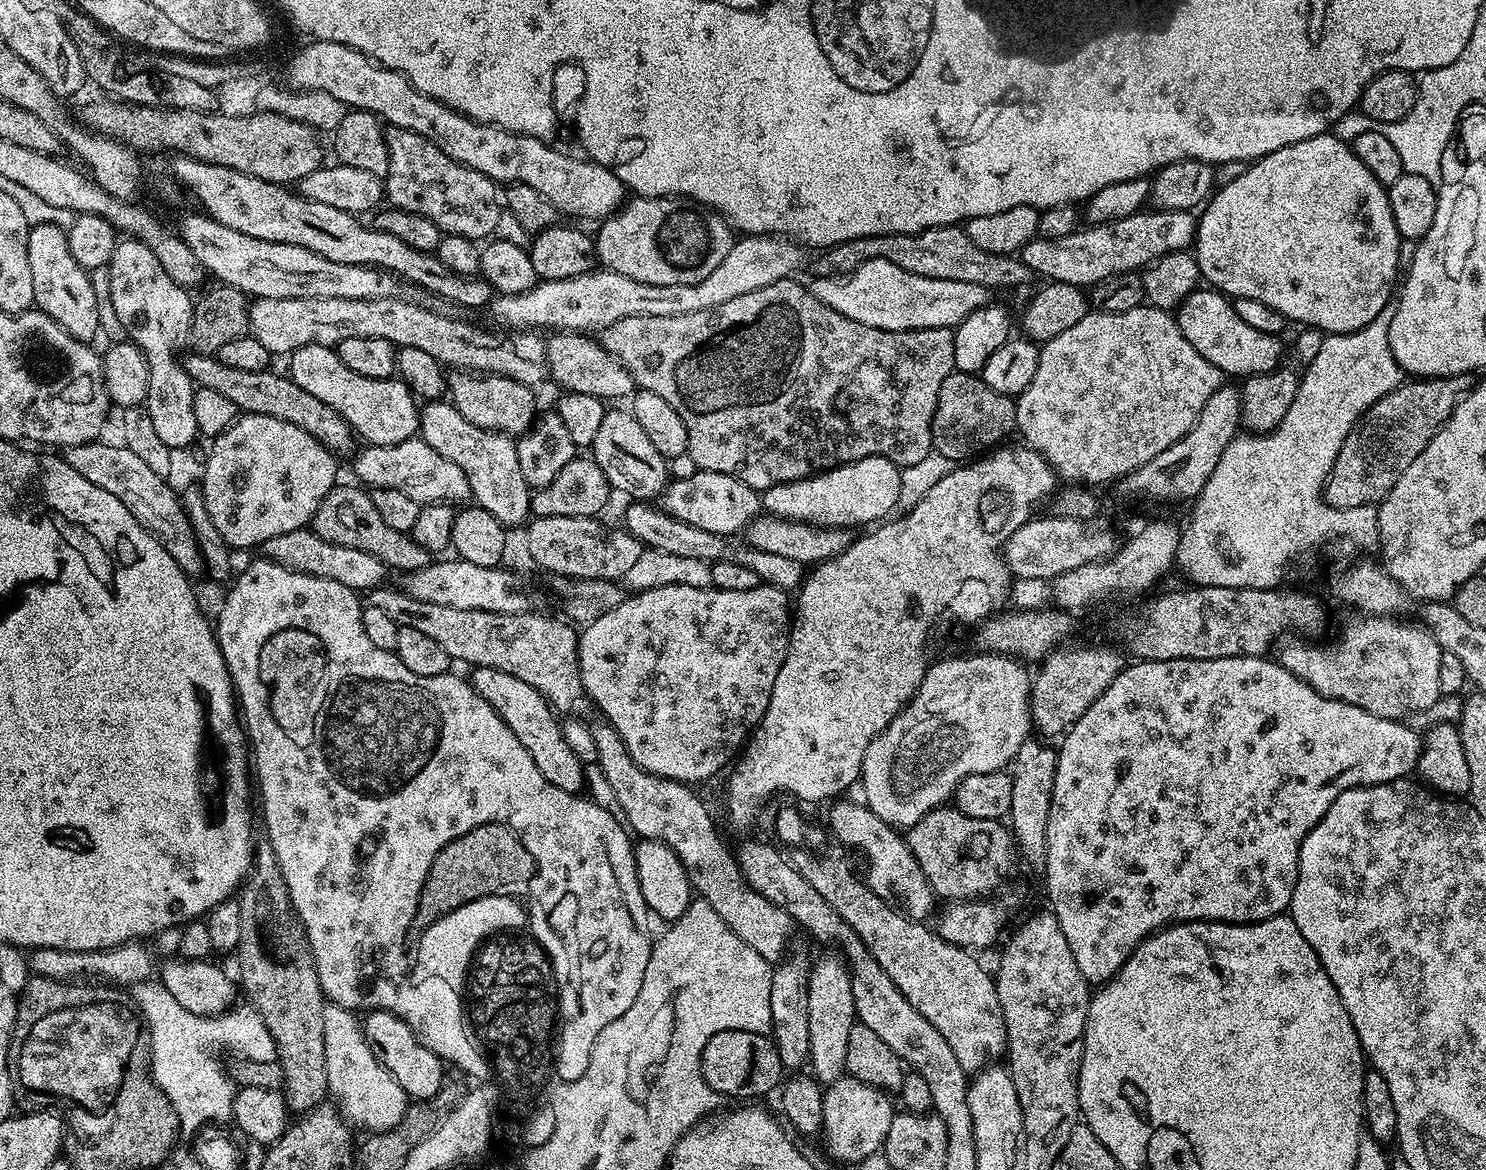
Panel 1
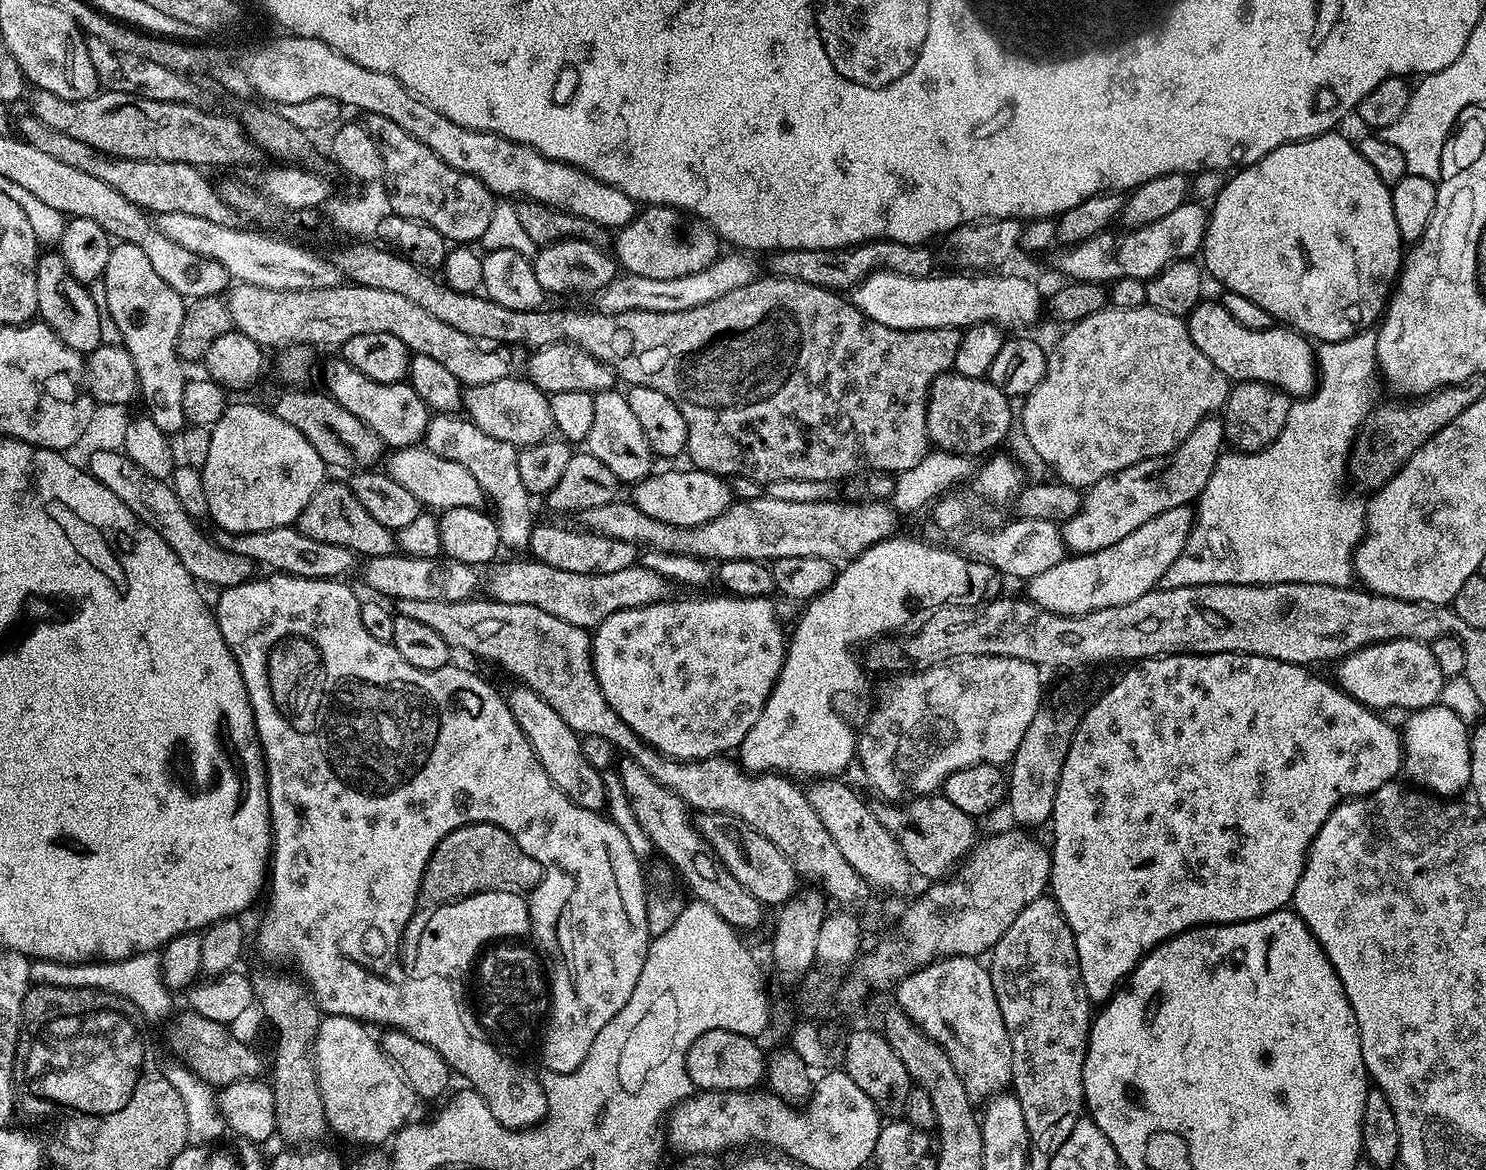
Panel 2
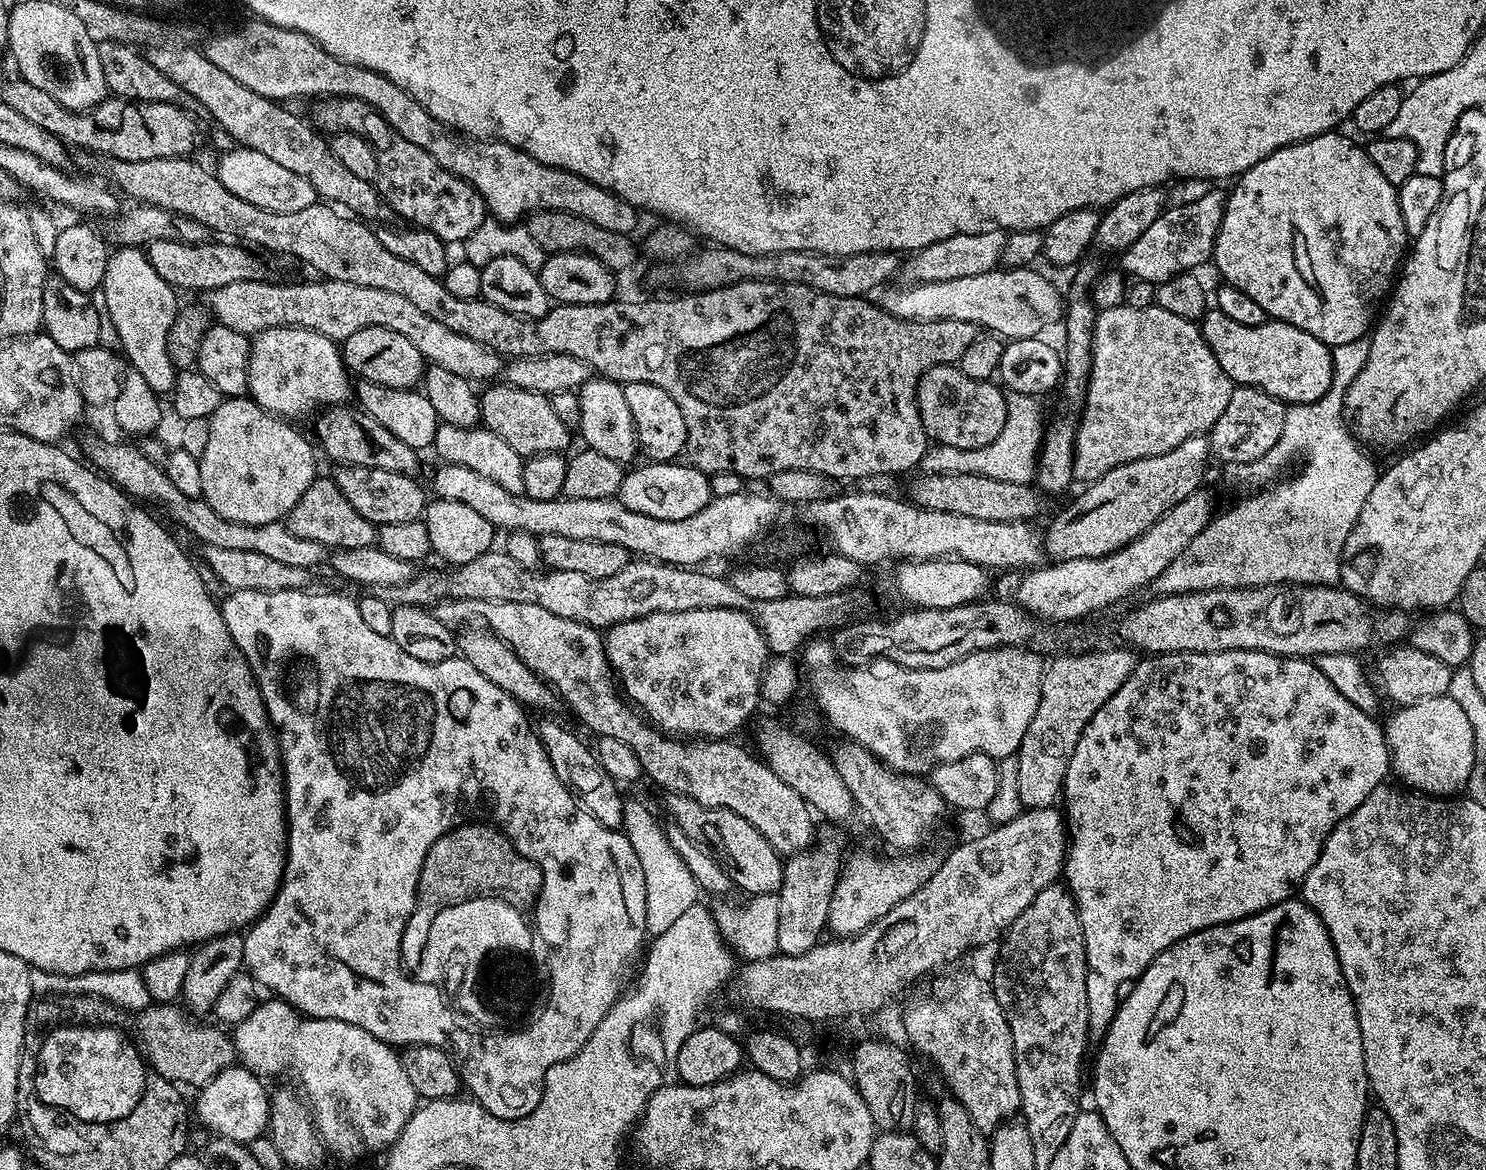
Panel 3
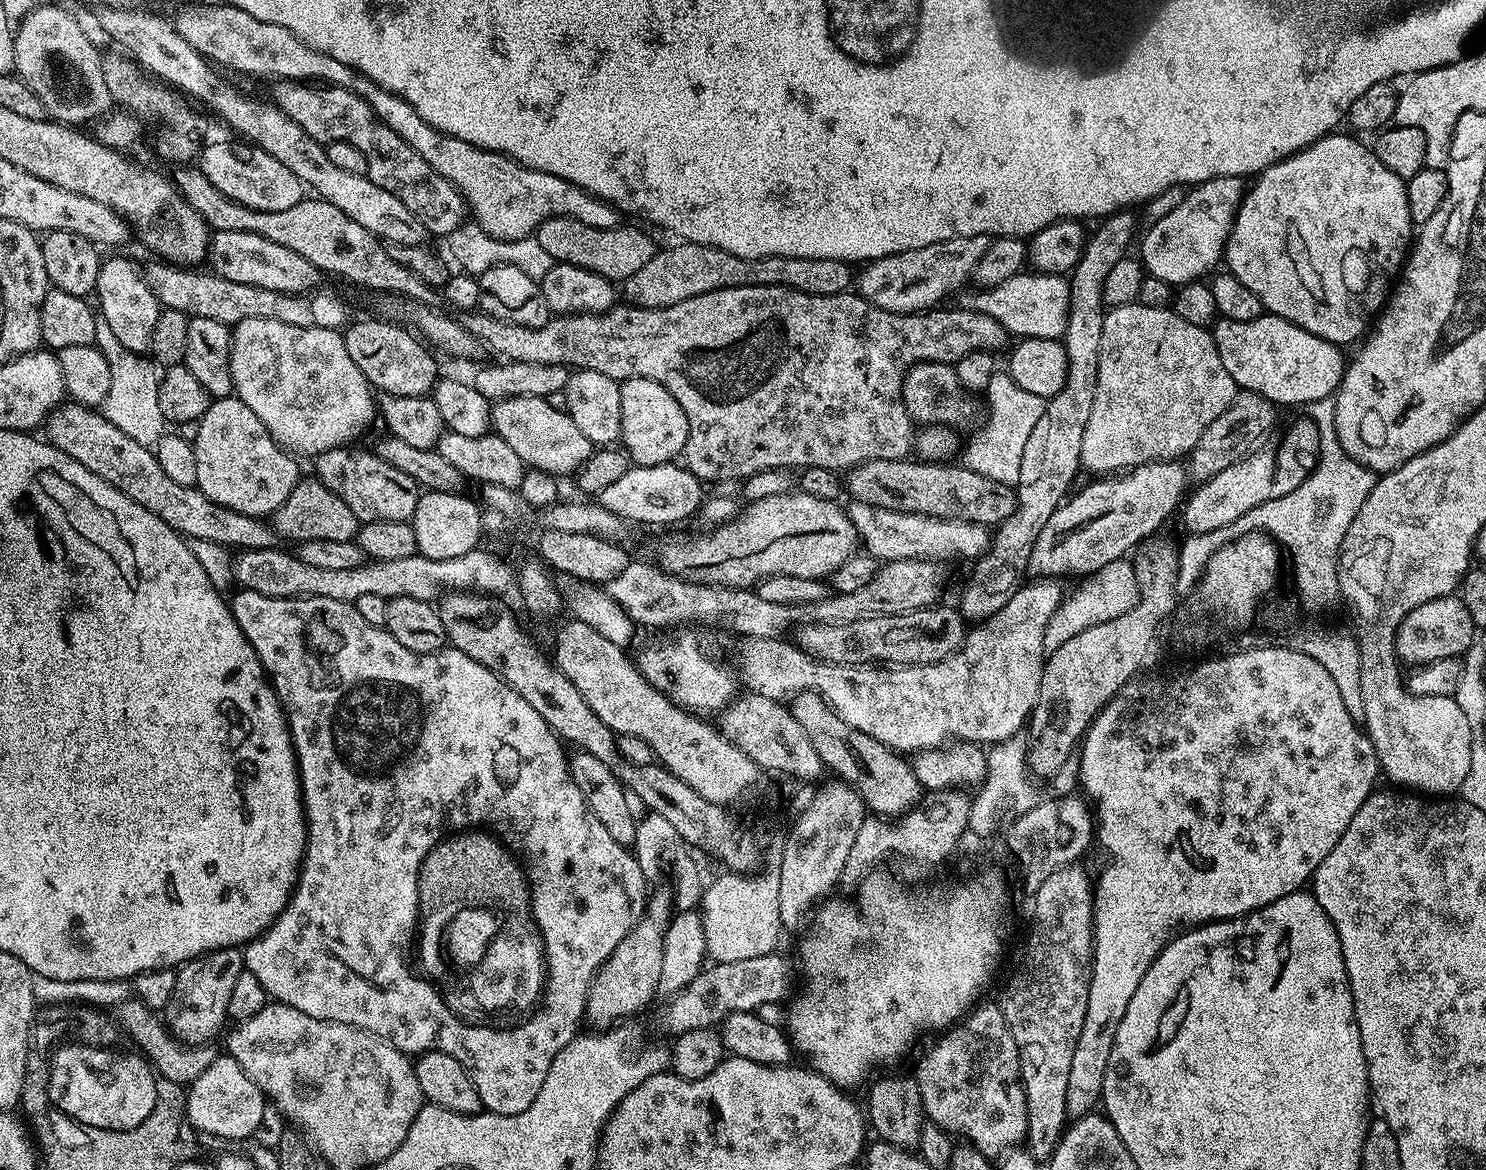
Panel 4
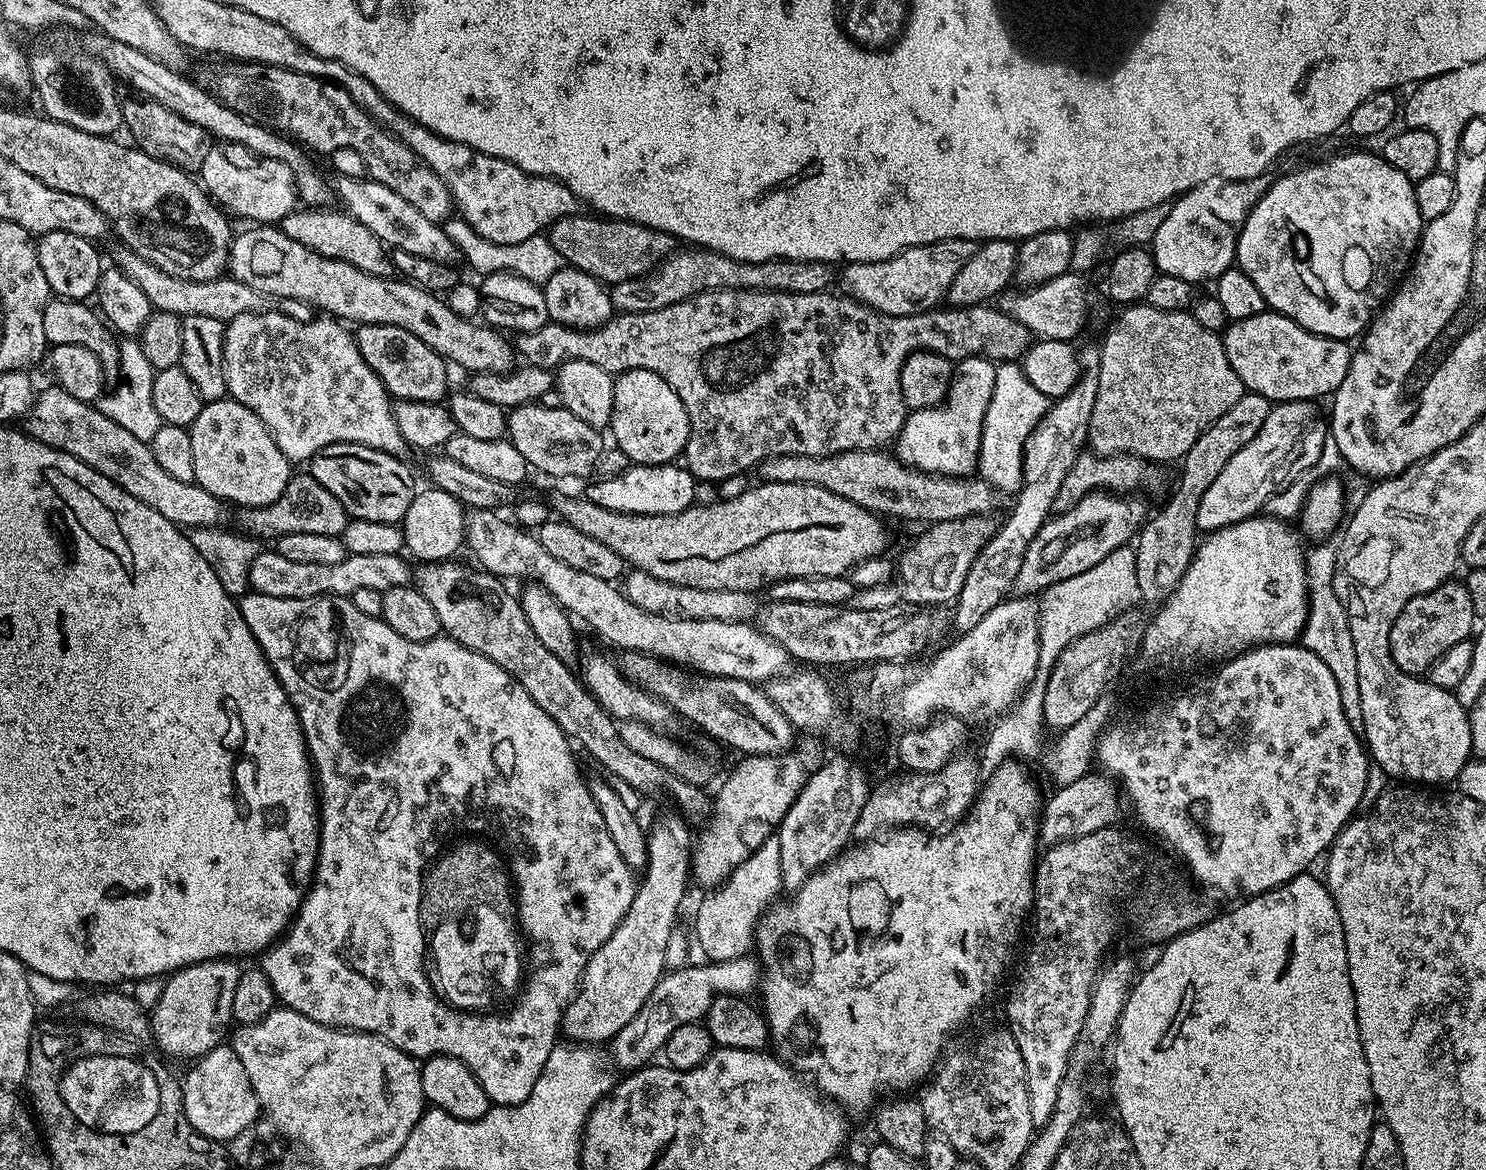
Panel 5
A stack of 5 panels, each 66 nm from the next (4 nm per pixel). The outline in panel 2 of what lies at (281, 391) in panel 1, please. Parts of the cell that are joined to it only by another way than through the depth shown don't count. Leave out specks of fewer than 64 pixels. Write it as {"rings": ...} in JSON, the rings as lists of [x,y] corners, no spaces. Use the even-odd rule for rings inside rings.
{"rings":[[[288,386],[283,390],[285,392],[278,393],[270,403],[271,412],[282,418],[282,422],[294,426],[294,430],[298,430],[314,450],[318,450],[329,469],[368,470],[379,465],[376,463],[380,455],[382,460],[386,452],[385,442],[370,430],[370,426],[366,426],[366,422],[362,422],[362,418],[354,418],[354,414],[350,414],[350,410],[346,410],[346,406],[328,395],[327,391],[306,392],[308,390],[302,386]]]}

